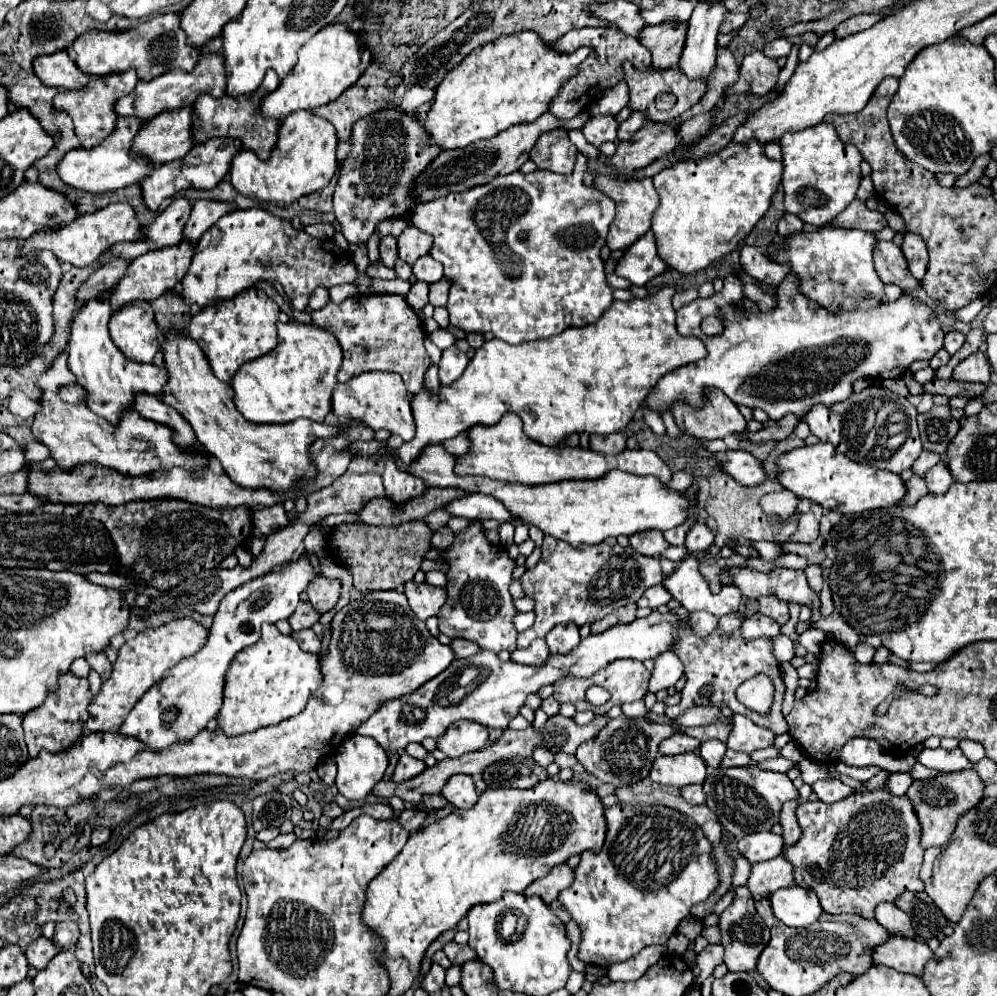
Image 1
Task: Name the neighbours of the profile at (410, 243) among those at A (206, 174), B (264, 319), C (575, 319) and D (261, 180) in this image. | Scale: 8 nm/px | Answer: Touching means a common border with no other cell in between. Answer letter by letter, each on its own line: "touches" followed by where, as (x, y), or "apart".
A: apart
B: apart
C: touches (425, 233)
D: apart

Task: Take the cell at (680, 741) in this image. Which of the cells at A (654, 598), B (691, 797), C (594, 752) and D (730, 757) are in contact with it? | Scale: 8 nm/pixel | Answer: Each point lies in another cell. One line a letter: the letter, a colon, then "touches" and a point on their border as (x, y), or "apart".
A: apart
B: apart
C: touches (662, 741)
D: apart

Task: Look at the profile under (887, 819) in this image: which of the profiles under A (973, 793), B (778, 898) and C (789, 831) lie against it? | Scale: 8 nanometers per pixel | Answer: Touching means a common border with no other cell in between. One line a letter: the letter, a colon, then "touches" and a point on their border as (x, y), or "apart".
A: touches (917, 821)
B: touches (813, 893)
C: touches (799, 826)

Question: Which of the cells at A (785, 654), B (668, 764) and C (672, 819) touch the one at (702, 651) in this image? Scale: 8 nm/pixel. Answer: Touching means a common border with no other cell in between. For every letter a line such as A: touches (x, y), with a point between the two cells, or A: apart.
A: touches (773, 651)
B: apart
C: apart

